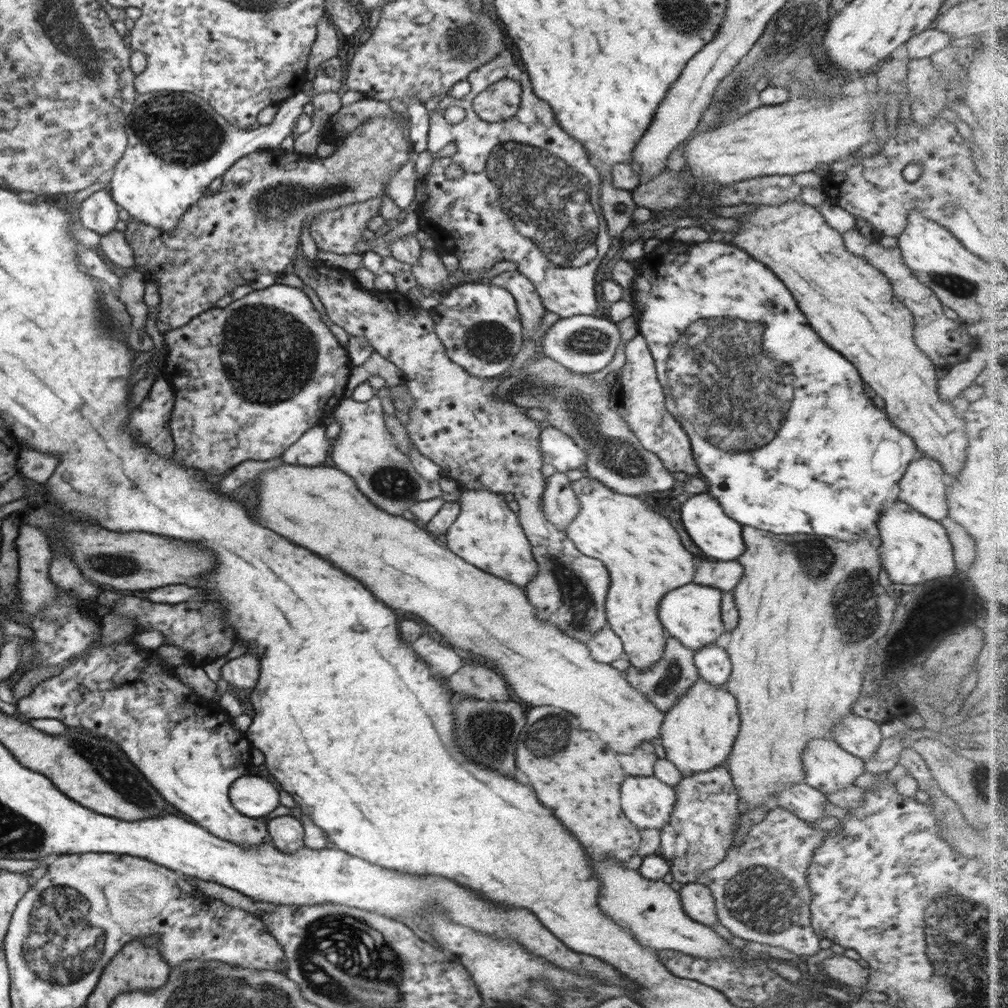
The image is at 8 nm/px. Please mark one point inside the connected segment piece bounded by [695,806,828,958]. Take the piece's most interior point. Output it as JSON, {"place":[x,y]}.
{"place":[760,889]}

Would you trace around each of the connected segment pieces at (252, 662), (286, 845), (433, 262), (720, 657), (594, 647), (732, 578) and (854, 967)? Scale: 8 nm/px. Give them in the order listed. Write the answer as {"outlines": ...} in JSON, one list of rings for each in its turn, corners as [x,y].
{"outlines":[[[[244,653],[222,667],[220,678],[234,688],[253,689],[258,683],[260,661],[256,653]]],[[[292,816],[275,818],[267,822],[271,844],[285,853],[299,851],[304,846],[303,824]]],[[[421,247],[421,253],[417,263],[411,267],[412,280],[422,286],[422,288],[429,288],[435,290],[443,290],[445,286],[444,281],[452,275],[446,270],[442,259],[440,259],[441,252],[437,249],[428,249]]],[[[707,644],[693,654],[693,661],[708,684],[724,686],[731,673],[731,660],[725,649],[717,644]]],[[[608,626],[594,632],[592,638],[587,640],[585,645],[596,662],[610,664],[625,656],[622,641]]],[[[696,559],[694,583],[707,585],[720,591],[733,591],[742,580],[744,568],[737,561],[704,562]]],[[[834,954],[824,959],[820,965],[824,975],[850,986],[866,986],[869,971],[844,955]]]]}

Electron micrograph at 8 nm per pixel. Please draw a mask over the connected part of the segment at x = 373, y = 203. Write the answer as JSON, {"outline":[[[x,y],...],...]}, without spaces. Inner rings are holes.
{"outline":[[[383,188],[383,194],[366,200],[362,203],[354,203],[352,205],[345,205],[340,209],[334,209],[332,211],[326,211],[326,213],[313,220],[309,230],[312,238],[315,240],[319,250],[326,252],[335,252],[336,254],[363,254],[354,249],[354,245],[364,240],[362,238],[364,230],[367,228],[367,222],[376,214],[380,215],[381,206],[384,200],[384,196],[387,196],[385,188]]]}

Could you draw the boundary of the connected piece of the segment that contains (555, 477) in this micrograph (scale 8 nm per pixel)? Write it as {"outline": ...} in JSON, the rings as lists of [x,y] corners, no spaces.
{"outline":[[[555,472],[545,479],[543,492],[543,509],[547,519],[550,519],[560,530],[565,530],[577,513],[577,498],[575,488],[572,488],[572,476]]]}

